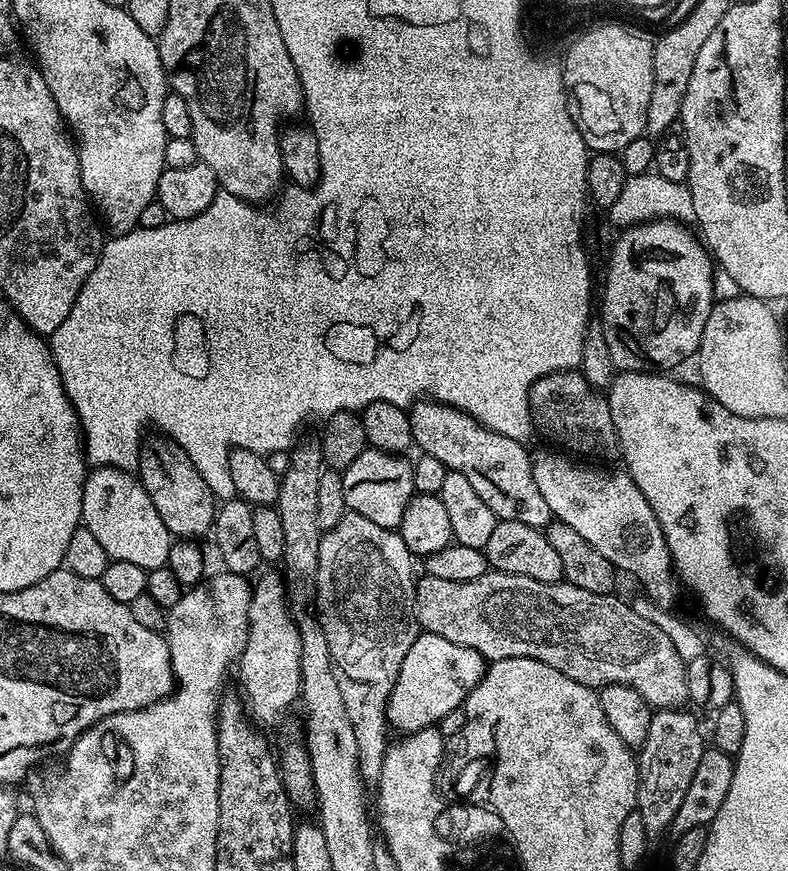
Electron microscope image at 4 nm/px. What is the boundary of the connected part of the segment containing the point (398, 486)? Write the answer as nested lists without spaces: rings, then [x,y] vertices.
[[[367,447],[348,468],[343,469],[346,494],[346,506],[349,512],[362,514],[362,518],[375,522],[377,526],[399,529],[402,514],[406,514],[406,506],[412,501],[416,492],[412,465],[403,455],[394,452],[383,452],[381,448]]]

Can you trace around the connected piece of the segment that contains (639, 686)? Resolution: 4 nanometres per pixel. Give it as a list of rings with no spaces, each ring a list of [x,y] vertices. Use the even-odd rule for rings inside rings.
[[[489,570],[486,574],[482,574],[482,578],[474,578],[465,584],[462,582],[446,582],[446,578],[434,578],[424,574],[416,581],[414,607],[416,609],[416,621],[420,623],[423,631],[438,634],[442,638],[450,638],[450,642],[458,642],[458,646],[470,646],[470,650],[478,650],[478,654],[482,654],[485,661],[493,662],[506,658],[534,658],[546,666],[554,666],[554,670],[562,670],[562,674],[566,674],[566,678],[574,678],[574,682],[582,682],[588,688],[599,690],[605,688],[608,684],[630,686],[634,690],[638,690],[638,694],[642,694],[642,698],[646,698],[649,708],[653,710],[680,708],[688,704],[688,691],[686,690],[688,665],[678,654],[674,642],[670,642],[670,638],[666,634],[662,634],[662,630],[658,630],[658,626],[654,626],[654,622],[646,622],[646,618],[642,618],[642,614],[638,614],[631,603],[623,604],[616,597],[616,594],[582,590],[567,582],[543,584],[542,582],[534,582],[534,578],[522,578],[518,574],[506,574],[495,570]]]

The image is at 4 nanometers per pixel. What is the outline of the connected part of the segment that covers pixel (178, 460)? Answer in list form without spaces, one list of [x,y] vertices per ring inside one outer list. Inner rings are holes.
[[[163,434],[153,435],[153,440],[145,439],[140,446],[140,466],[138,479],[140,485],[150,494],[154,510],[162,514],[162,522],[176,538],[200,538],[213,531],[218,501],[202,474],[190,462],[186,450]]]

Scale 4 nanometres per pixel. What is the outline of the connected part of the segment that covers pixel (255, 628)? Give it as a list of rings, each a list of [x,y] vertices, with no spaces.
[[[268,572],[252,588],[252,601],[248,611],[248,637],[238,661],[240,668],[240,688],[246,711],[253,724],[261,729],[272,728],[288,712],[292,703],[300,696],[300,659],[302,658],[302,638],[291,612],[288,611],[286,585],[279,575]]]

